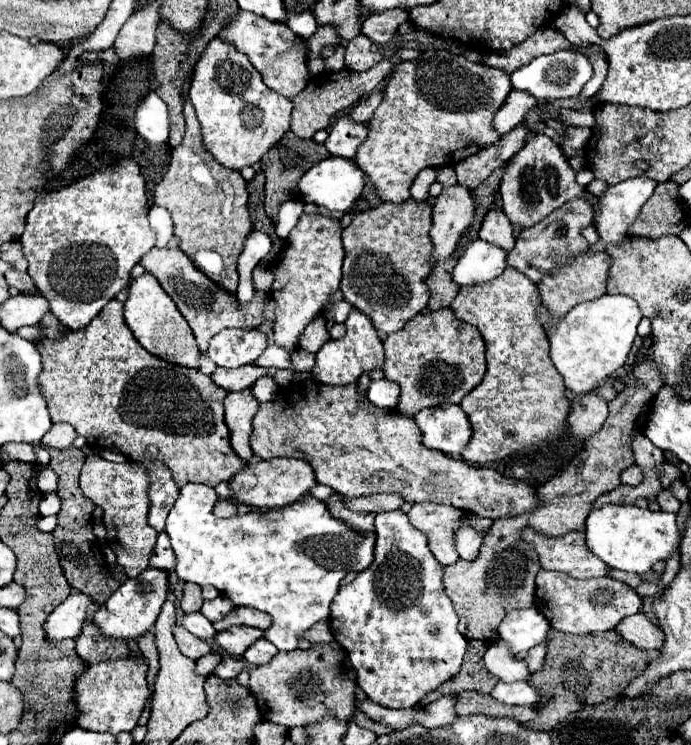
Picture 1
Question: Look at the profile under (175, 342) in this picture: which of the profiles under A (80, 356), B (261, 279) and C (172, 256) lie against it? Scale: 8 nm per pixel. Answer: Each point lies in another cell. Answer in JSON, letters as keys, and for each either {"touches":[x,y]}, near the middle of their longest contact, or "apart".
{"A":{"touches":[144,347]},"B":"apart","C":{"touches":[177,308]}}

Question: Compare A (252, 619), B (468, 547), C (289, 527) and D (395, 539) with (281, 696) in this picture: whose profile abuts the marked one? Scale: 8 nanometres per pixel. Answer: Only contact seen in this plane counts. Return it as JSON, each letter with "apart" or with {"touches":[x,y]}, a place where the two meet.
{"A":"apart","B":"apart","C":{"touches":[287,650]},"D":{"touches":[348,659]}}

